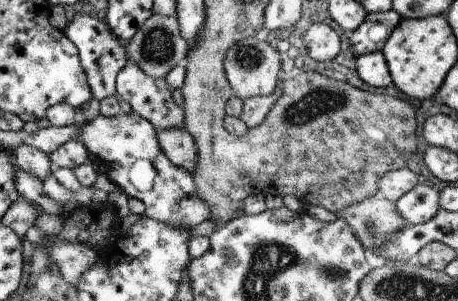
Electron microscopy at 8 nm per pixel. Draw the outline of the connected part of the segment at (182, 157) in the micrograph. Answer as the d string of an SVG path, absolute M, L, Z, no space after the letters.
M170 128L159 133L159 142L165 154L176 166L188 170L194 174L196 170L196 144L194 138L186 130L181 128Z

